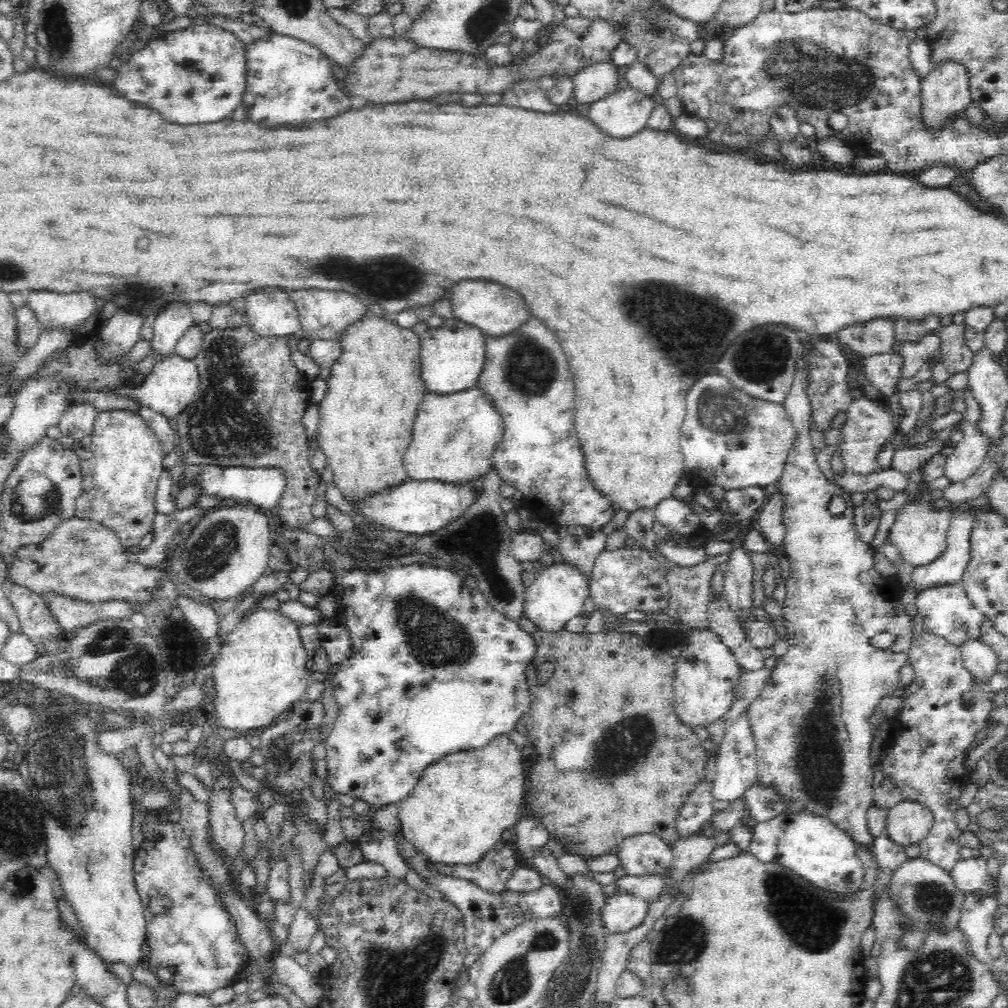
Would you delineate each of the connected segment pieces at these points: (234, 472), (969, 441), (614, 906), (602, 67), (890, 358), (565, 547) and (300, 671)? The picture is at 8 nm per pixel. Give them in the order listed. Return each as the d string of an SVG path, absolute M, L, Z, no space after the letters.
M205 466L205 474L200 476L203 494L233 499L242 505L252 505L265 512L274 512L277 505L283 500L286 491L288 475L286 470L278 466L258 468L250 466Z
M964 424L961 432L964 438L954 446L945 465L945 476L951 482L966 480L977 472L993 444L993 439L978 426Z
M618 888L605 906L604 922L608 934L630 932L645 920L649 906L633 894Z
M610 61L590 63L573 76L573 102L588 104L614 93L620 82L620 68Z
M890 349L885 353L864 357L864 371L868 379L885 395L890 396L899 392L896 386L902 380L902 370L904 370L904 355L900 351Z
M562 525L558 529L558 538L560 538L557 546L562 553L562 557L571 564L576 564L587 574L591 575L593 565L598 559L600 552L606 548L606 542L608 542L608 533L600 529L591 529L582 525Z
M258 608L244 616L235 630L227 636L228 642L221 648L220 658L213 672L217 696L213 703L222 726L246 734L247 731L271 725L305 694L312 680L306 670L309 658L299 632L300 627L290 616L282 613L280 608Z

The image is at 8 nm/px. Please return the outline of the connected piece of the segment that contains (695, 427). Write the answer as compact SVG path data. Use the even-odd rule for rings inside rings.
M717 372L714 374L718 376L704 376L695 381L685 396L679 446L686 473L694 472L698 478L704 478L708 486L718 485L725 491L732 488L762 488L779 482L794 438L794 426L783 403L748 395L734 387L726 376Z

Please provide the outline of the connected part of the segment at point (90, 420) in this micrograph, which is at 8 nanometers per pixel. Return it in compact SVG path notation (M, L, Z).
M88 402L70 405L60 414L58 426L63 435L81 440L93 432L99 411Z

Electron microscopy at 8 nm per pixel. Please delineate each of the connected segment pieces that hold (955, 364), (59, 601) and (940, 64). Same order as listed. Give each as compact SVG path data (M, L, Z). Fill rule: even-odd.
M940 325L936 330L940 337L940 360L949 372L968 370L972 364L972 350L966 345L963 325Z
M42 591L38 593L38 596L54 624L65 633L66 637L73 635L80 628L104 620L104 618L130 618L137 609L125 601L94 604L71 599L56 591Z
M946 57L939 61L931 61L932 70L923 76L922 90L922 111L928 125L937 125L946 115L956 111L964 111L972 102L970 73L968 67L958 59Z

